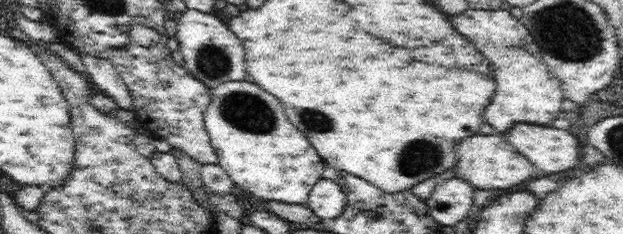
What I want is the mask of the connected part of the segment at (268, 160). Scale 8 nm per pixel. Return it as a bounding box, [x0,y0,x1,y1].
[203,81,324,204]

